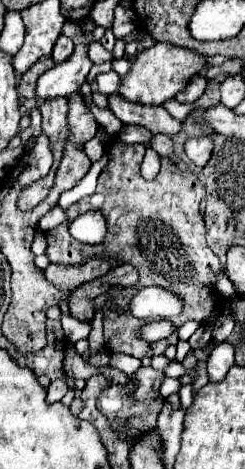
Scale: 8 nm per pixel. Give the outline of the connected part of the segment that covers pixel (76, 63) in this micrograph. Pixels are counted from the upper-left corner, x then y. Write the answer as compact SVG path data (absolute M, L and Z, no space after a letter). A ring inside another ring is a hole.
M71 21L63 25L63 35L67 35L75 43L73 55L39 77L37 81L39 99L69 97L71 93L77 93L89 73L89 55L87 55L89 35L81 31L79 23L71 23Z

